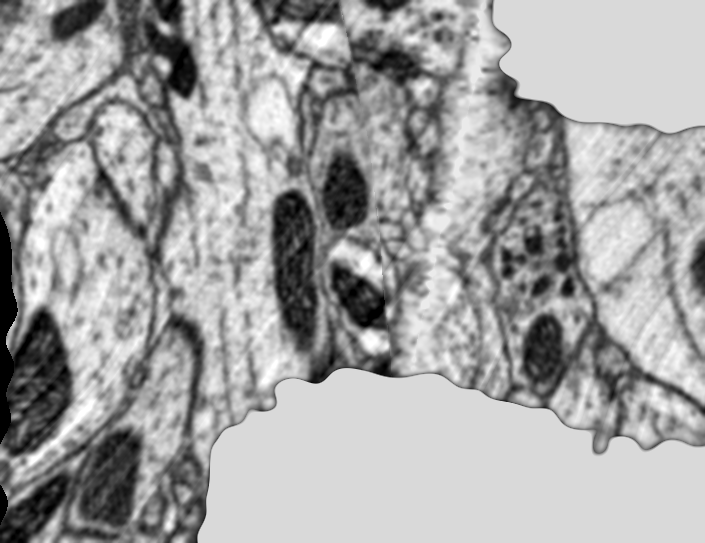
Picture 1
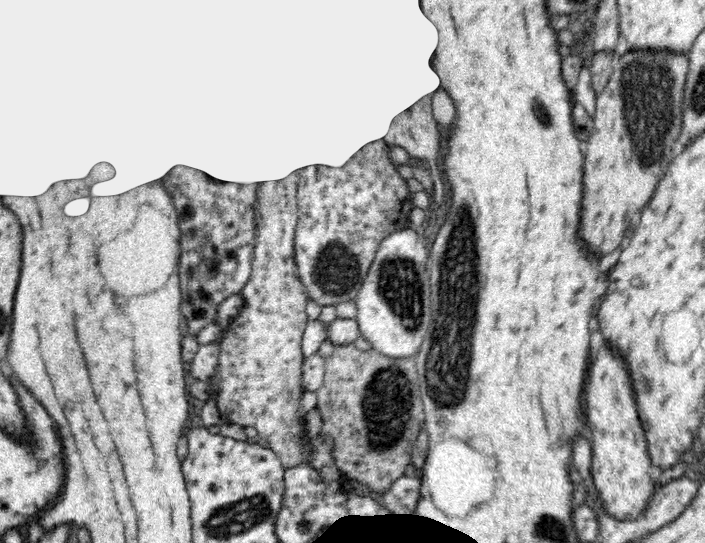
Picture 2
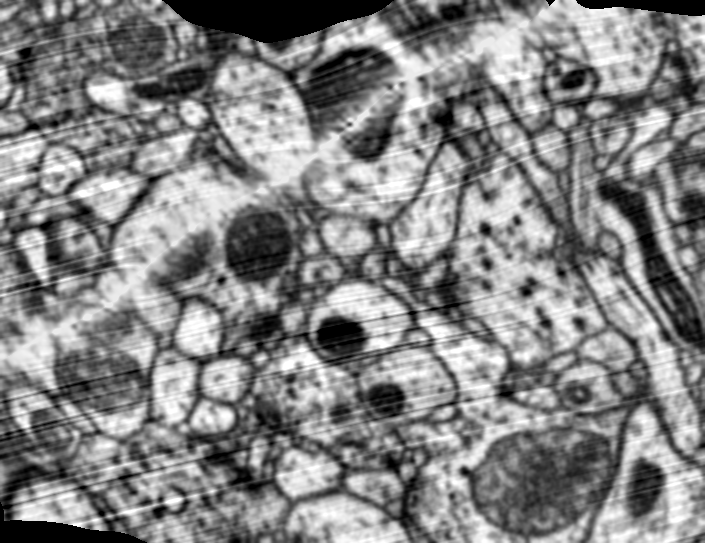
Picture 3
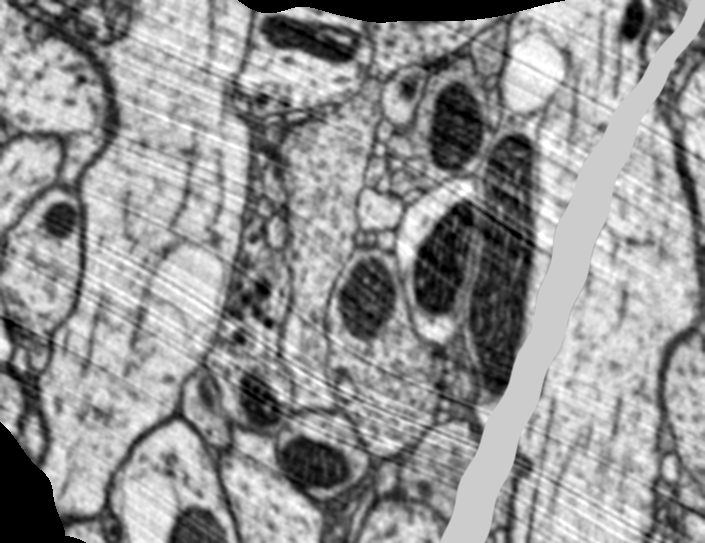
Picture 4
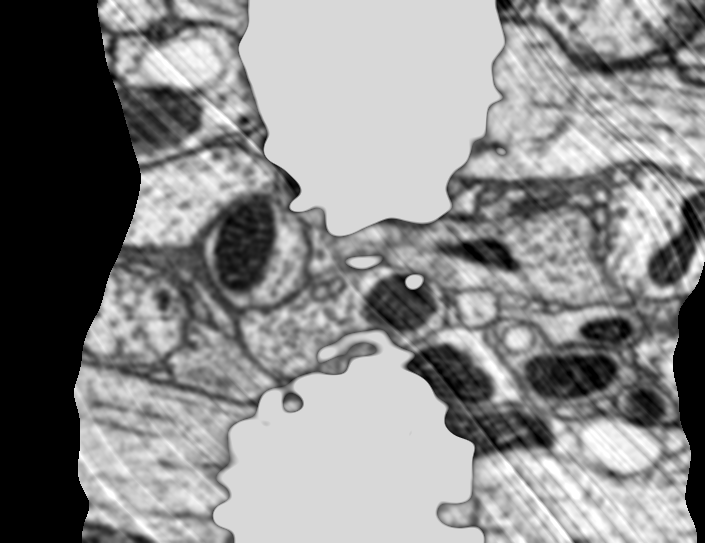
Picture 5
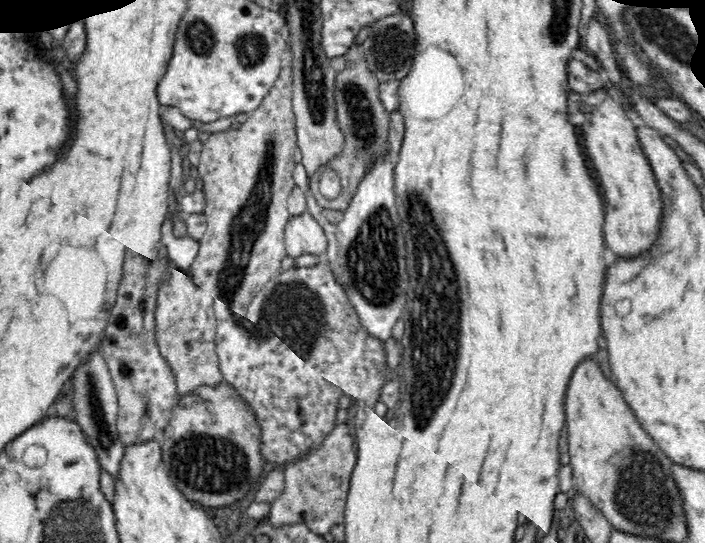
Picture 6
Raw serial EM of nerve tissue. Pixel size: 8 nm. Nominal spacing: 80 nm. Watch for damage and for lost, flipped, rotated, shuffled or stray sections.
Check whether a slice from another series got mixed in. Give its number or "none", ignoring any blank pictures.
3

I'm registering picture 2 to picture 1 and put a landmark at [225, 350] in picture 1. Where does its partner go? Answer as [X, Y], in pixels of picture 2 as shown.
[536, 240]

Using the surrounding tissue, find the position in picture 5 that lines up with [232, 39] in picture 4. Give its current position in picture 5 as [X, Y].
[693, 169]

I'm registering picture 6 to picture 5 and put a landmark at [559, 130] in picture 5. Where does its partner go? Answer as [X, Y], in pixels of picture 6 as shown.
[122, 169]

